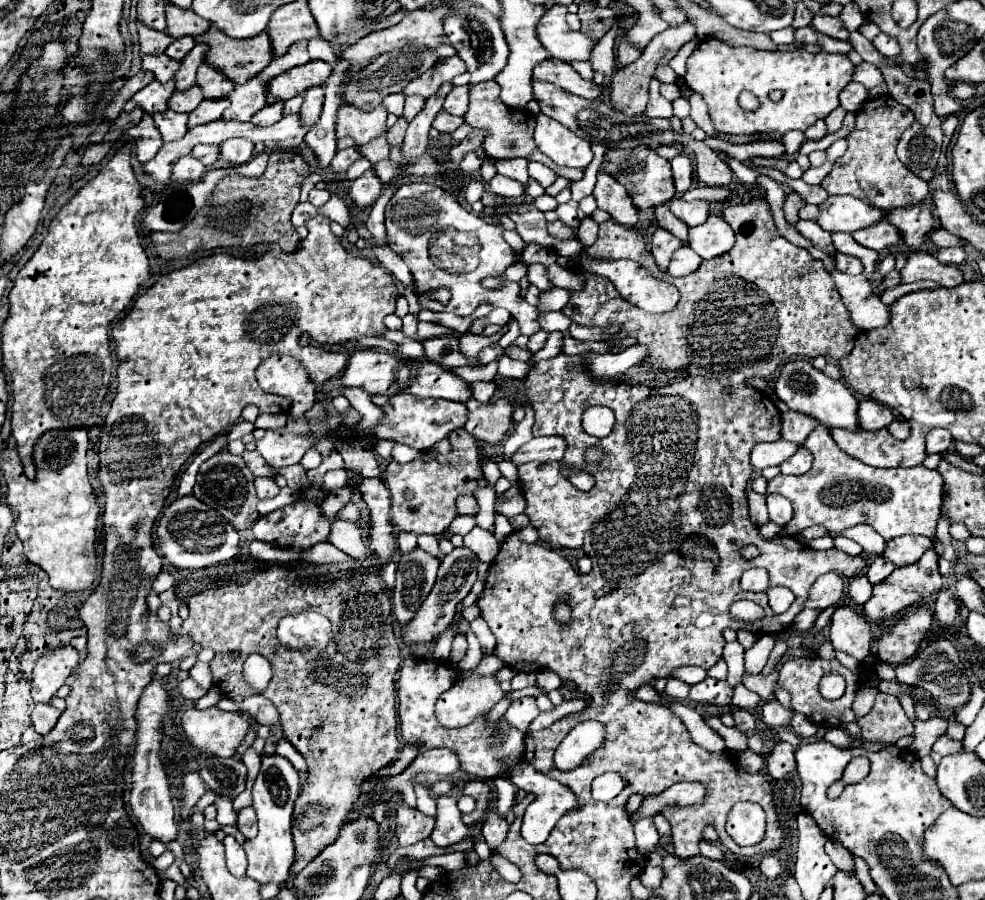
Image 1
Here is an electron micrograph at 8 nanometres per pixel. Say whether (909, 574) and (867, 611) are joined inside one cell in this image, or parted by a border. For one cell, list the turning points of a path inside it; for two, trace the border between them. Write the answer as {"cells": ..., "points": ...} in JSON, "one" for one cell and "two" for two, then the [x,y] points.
{"cells":"one","points":[[893,594]]}

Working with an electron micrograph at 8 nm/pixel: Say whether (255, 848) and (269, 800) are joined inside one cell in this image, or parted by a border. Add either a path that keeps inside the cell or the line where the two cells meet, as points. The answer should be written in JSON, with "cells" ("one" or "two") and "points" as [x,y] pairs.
{"cells":"one","points":[[257,846]]}

